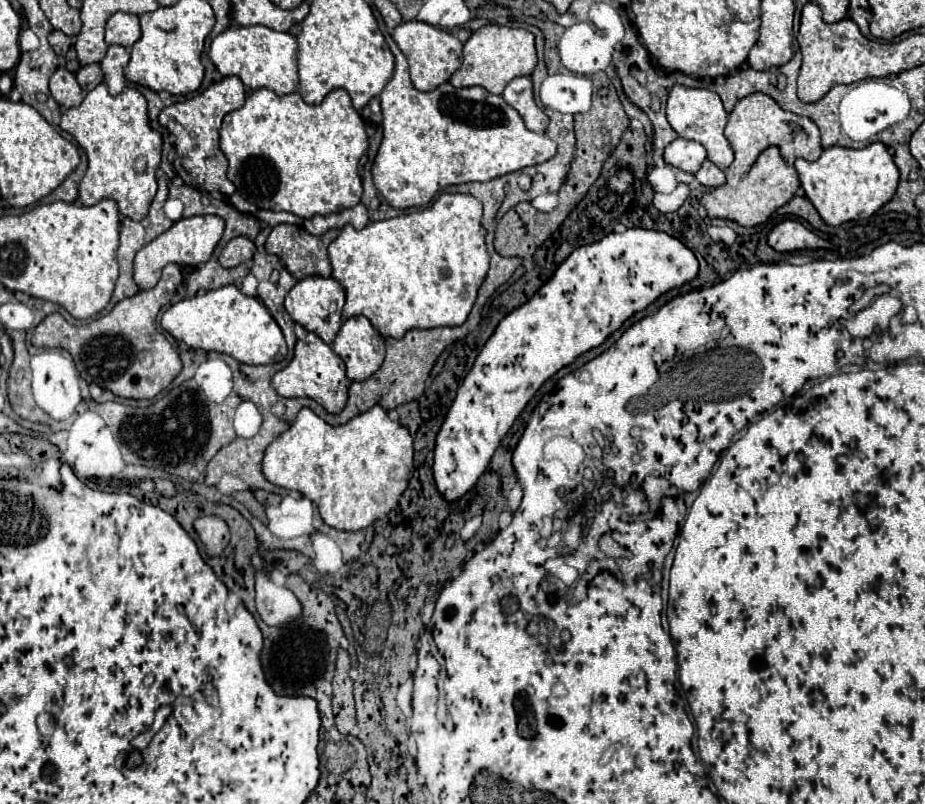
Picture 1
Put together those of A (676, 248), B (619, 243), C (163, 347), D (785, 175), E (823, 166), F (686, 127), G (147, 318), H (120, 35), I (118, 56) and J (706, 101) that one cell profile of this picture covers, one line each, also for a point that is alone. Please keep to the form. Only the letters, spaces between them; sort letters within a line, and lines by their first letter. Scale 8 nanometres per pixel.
A B
C G
D
E
F J
H
I

